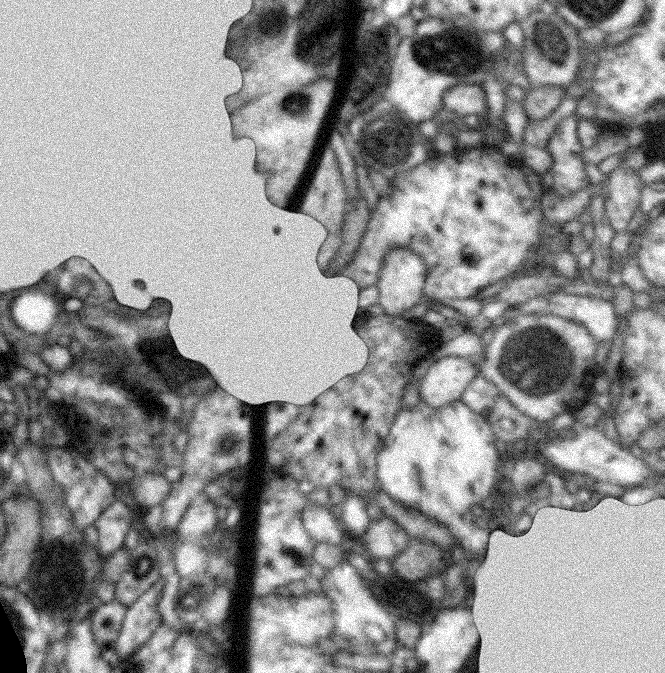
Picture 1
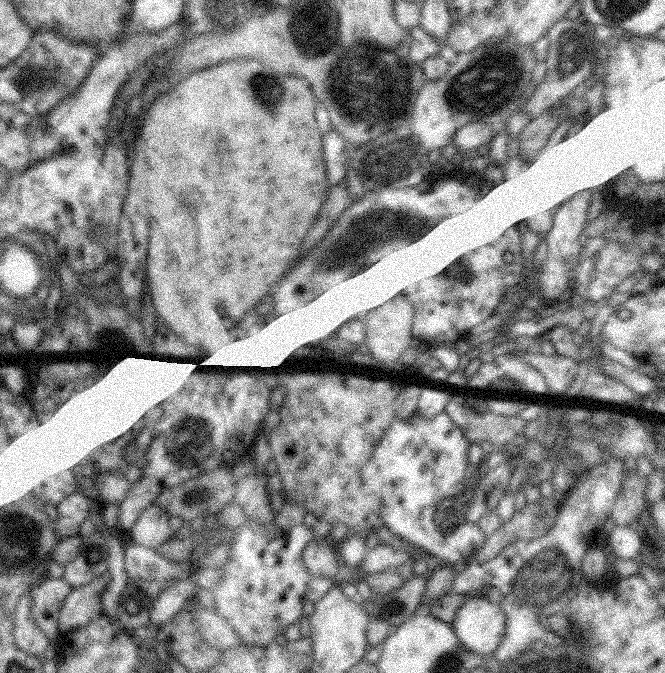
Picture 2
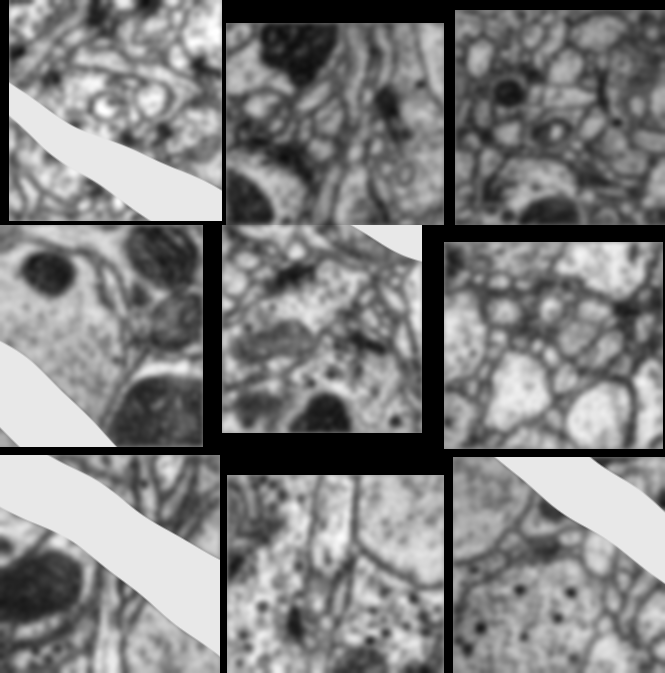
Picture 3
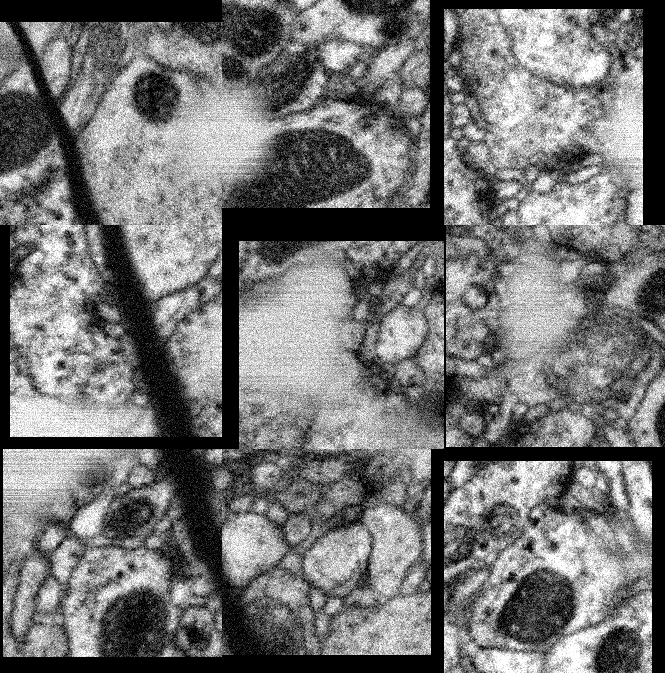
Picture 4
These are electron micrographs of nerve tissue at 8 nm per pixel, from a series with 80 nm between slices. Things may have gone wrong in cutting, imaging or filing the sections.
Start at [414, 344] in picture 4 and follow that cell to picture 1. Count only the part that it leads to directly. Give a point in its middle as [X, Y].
[442, 385]

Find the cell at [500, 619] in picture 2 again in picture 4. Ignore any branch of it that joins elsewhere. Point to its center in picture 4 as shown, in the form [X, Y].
[398, 546]

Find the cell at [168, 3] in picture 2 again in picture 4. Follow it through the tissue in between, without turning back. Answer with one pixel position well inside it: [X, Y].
[57, 67]

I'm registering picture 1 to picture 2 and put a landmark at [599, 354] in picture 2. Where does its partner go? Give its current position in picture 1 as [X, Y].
[644, 293]

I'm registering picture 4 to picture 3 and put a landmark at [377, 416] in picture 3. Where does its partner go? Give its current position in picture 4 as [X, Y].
[600, 581]

